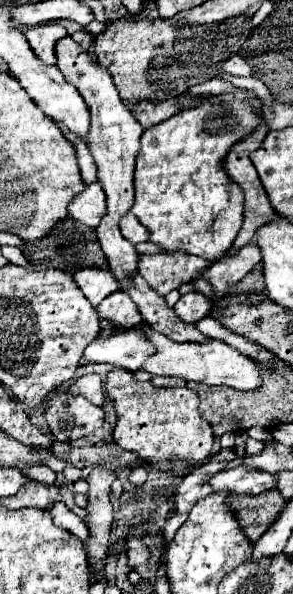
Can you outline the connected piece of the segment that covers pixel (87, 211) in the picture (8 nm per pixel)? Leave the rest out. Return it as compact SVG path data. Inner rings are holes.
M98 183L86 185L84 193L80 193L80 197L74 197L70 205L70 217L92 229L100 225L104 213L106 213L106 195Z

